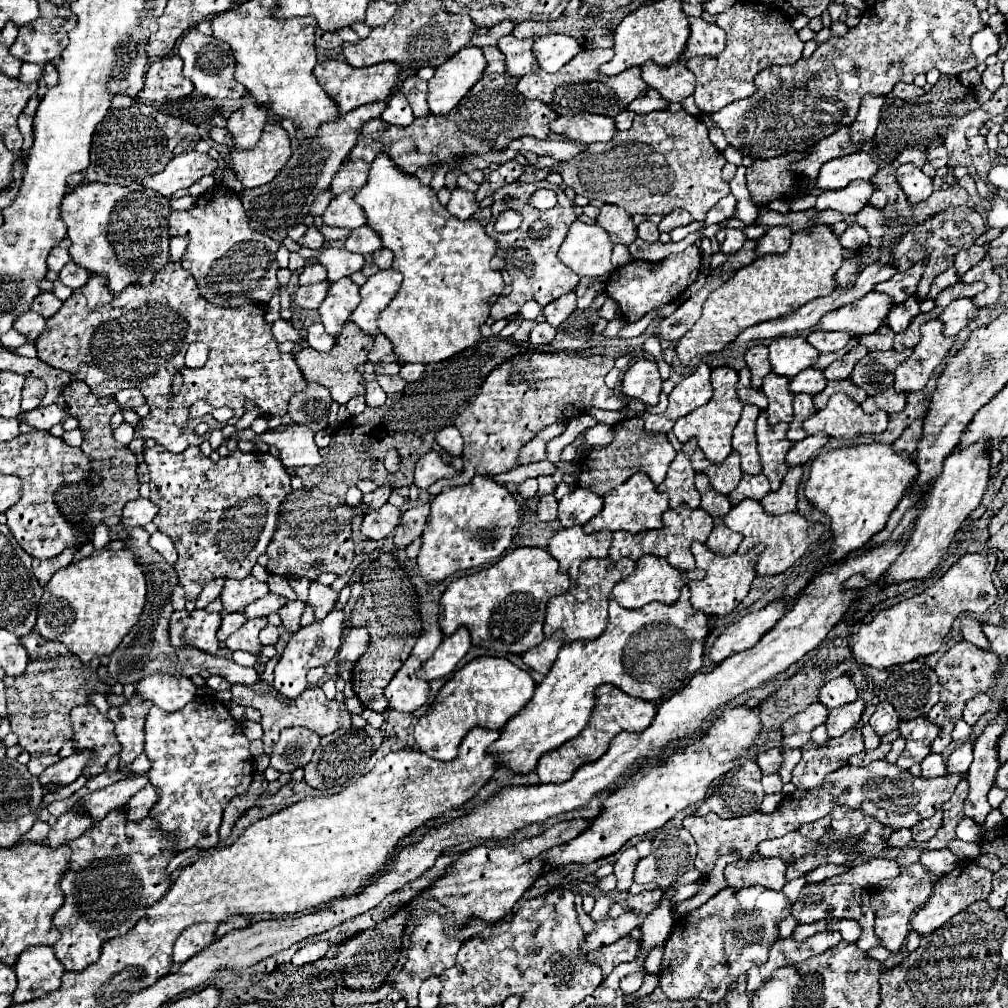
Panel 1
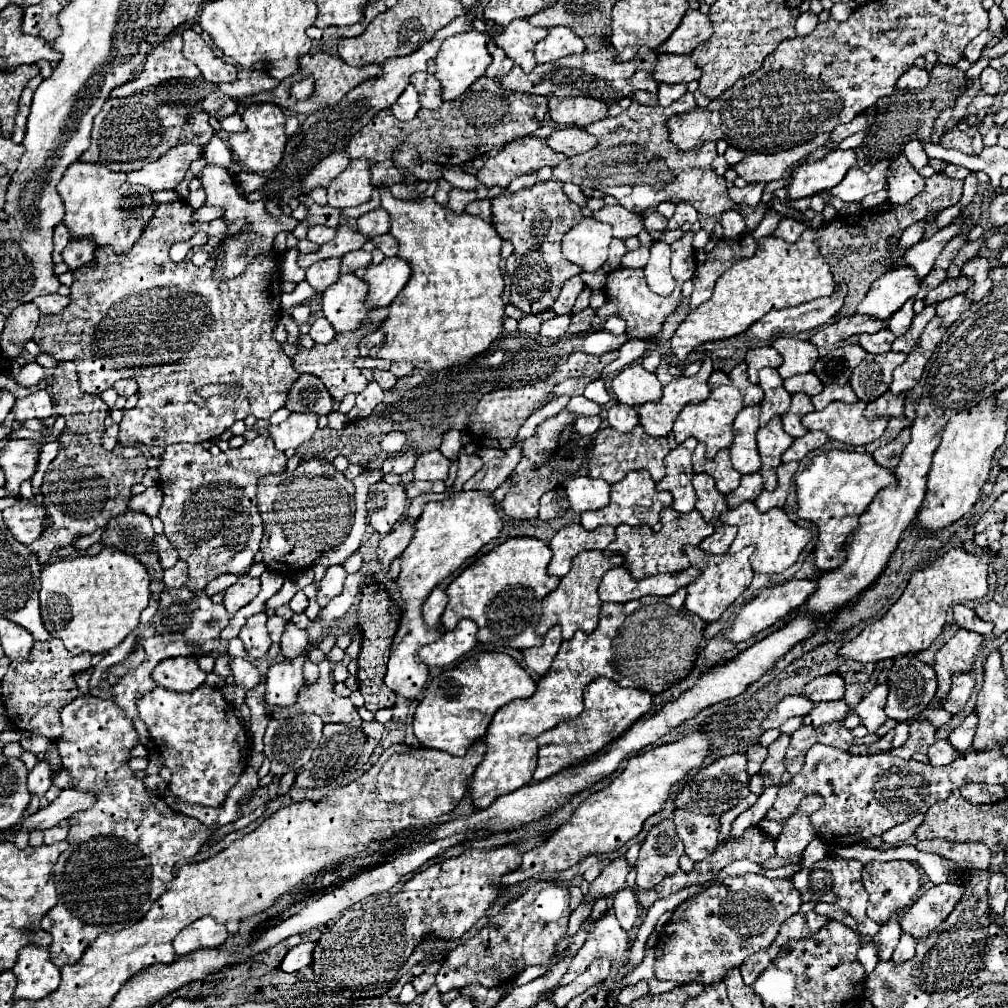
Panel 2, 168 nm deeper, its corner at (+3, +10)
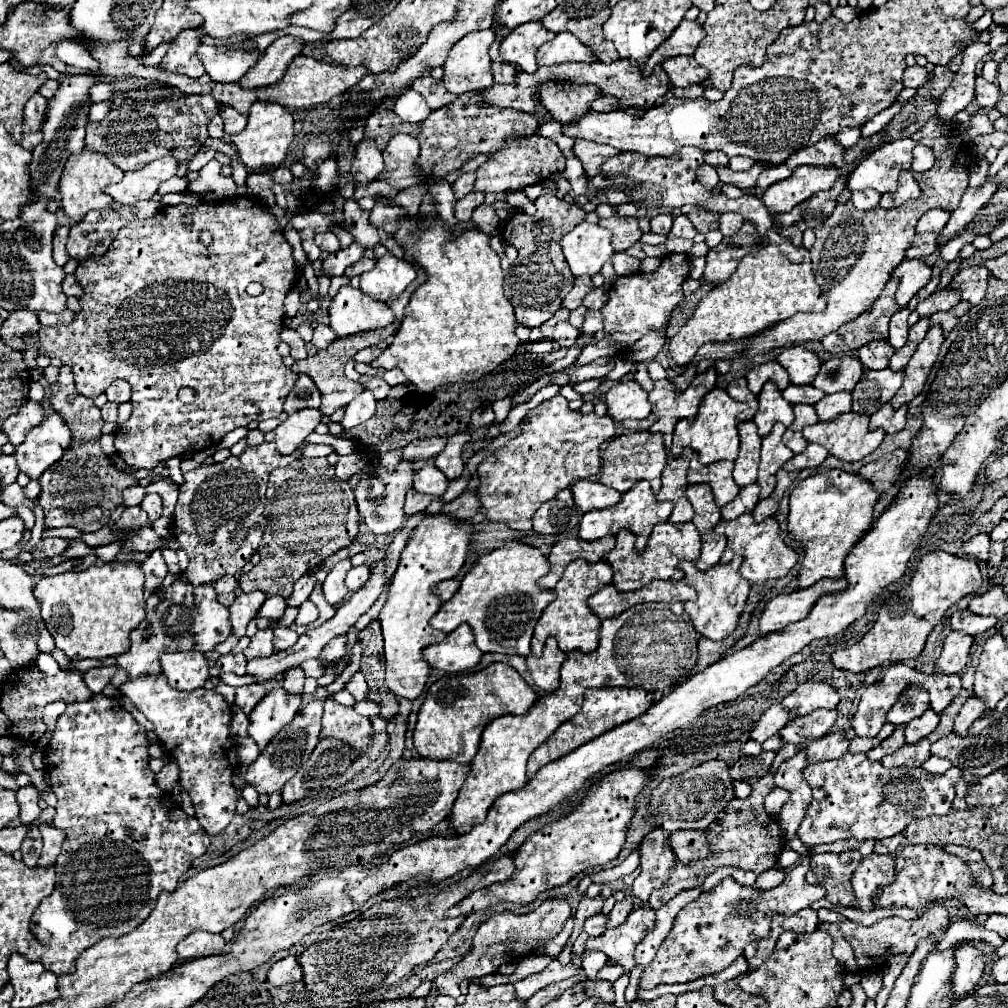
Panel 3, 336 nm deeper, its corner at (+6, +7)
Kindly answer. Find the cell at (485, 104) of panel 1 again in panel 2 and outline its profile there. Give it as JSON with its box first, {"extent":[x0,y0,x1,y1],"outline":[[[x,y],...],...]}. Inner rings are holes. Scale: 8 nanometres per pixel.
{"extent":[347,77,547,187],"outline":[[[479,77],[463,95],[459,95],[459,99],[451,99],[451,103],[443,103],[439,109],[421,109],[417,113],[415,119],[411,121],[399,121],[391,115],[389,109],[379,111],[361,131],[357,131],[349,145],[347,145],[347,155],[349,159],[367,159],[371,165],[371,185],[375,187],[391,187],[397,183],[403,183],[407,179],[407,173],[401,171],[395,161],[393,161],[393,153],[397,151],[397,147],[401,147],[403,143],[411,143],[417,147],[419,157],[423,161],[433,161],[439,165],[463,165],[465,161],[471,161],[479,155],[489,153],[491,149],[497,149],[501,145],[505,145],[507,141],[511,141],[513,137],[525,137],[529,133],[533,133],[535,129],[541,127],[543,119],[547,113],[547,97],[543,95],[531,95],[531,93],[515,93],[515,91],[507,91],[501,87],[499,79],[491,79],[491,77]]]}

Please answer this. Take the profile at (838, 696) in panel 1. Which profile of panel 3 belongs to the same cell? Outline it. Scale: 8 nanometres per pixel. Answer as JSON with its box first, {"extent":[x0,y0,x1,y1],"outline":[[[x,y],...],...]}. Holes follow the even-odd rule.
{"extent":[782,682,840,716],"outline":[[[804,682],[782,700],[782,706],[792,716],[804,716],[804,714],[810,714],[812,710],[818,710],[818,708],[832,710],[838,706],[838,702],[840,702],[838,692],[834,688],[830,688],[828,684]]]}

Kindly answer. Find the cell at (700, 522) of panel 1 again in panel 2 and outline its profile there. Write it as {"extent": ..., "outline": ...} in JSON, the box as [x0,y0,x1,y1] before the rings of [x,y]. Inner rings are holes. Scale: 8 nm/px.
{"extent":[605,507,713,579],"outline":[[[667,507],[661,511],[661,521],[663,521],[663,527],[657,533],[647,525],[639,525],[639,527],[619,525],[617,539],[605,549],[605,555],[623,555],[625,563],[635,579],[643,579],[643,577],[655,575],[655,573],[675,573],[675,571],[687,569],[689,559],[683,553],[683,545],[685,543],[699,545],[705,537],[709,537],[713,533],[713,525],[707,523],[697,509],[693,509],[689,513],[675,513],[671,507]]]}

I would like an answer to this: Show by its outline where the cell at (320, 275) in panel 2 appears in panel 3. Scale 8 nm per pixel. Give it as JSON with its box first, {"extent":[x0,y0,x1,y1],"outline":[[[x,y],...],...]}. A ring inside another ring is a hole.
{"extent":[322,242,366,276],"outline":[[[352,242],[348,248],[342,248],[334,254],[328,254],[328,258],[322,264],[322,272],[332,274],[332,276],[342,276],[348,266],[356,264],[364,256],[364,250],[366,250],[364,246],[360,246],[358,242]]]}

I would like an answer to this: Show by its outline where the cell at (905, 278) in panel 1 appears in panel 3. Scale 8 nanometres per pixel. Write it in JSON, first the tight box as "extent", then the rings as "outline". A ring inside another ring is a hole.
{"extent":[944,180,998,236],"outline":[[[986,180],[980,188],[972,188],[972,186],[966,188],[966,192],[964,192],[964,196],[960,200],[960,206],[952,212],[952,218],[950,218],[948,226],[944,228],[944,234],[952,236],[956,230],[962,230],[966,226],[966,222],[976,216],[976,210],[980,206],[984,206],[992,198],[992,194],[996,190],[998,190],[996,180]]]}

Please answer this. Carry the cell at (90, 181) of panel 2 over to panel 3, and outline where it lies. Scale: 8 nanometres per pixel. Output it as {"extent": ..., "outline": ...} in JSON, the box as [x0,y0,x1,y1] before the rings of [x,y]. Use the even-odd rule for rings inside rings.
{"extent":[60,150,124,220],"outline":[[[82,150],[80,154],[70,154],[60,178],[60,204],[62,210],[74,220],[82,220],[86,216],[86,212],[90,210],[106,210],[112,208],[112,202],[108,198],[108,194],[104,194],[104,188],[108,184],[113,184],[121,181],[124,172],[115,164],[110,164],[110,160],[94,150]]]}

